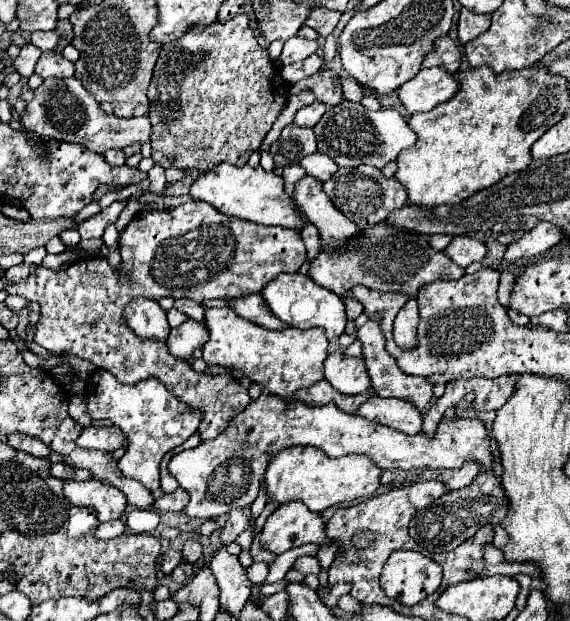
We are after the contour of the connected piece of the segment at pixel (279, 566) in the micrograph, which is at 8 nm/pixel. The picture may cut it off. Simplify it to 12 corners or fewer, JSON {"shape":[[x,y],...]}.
{"shape":[[304,546],[280,554],[264,584],[282,580],[294,560],[306,554]]}

